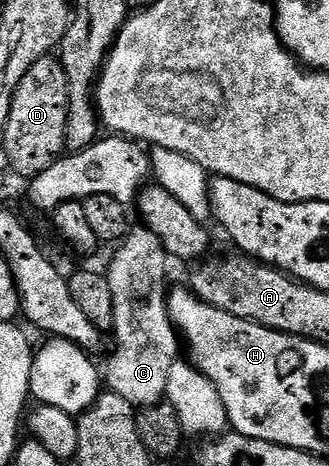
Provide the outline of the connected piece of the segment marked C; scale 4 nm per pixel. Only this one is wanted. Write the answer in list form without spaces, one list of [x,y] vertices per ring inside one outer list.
[[[137,225],[130,230],[129,234],[116,244],[113,255],[113,260],[109,263],[109,271],[107,270],[107,278],[111,285],[111,297],[115,301],[115,321],[113,322],[113,330],[111,338],[113,338],[113,356],[109,359],[109,368],[104,368],[103,379],[107,384],[108,390],[114,391],[119,397],[123,397],[133,406],[134,409],[142,407],[154,407],[156,403],[162,402],[165,399],[165,390],[167,389],[167,373],[171,369],[171,365],[178,362],[179,355],[177,355],[177,343],[179,347],[179,333],[173,326],[171,317],[169,316],[169,300],[167,298],[167,286],[165,282],[169,279],[169,263],[171,264],[171,257],[165,251],[165,247],[161,243],[159,237],[155,237],[155,233],[151,233],[143,225]]]

